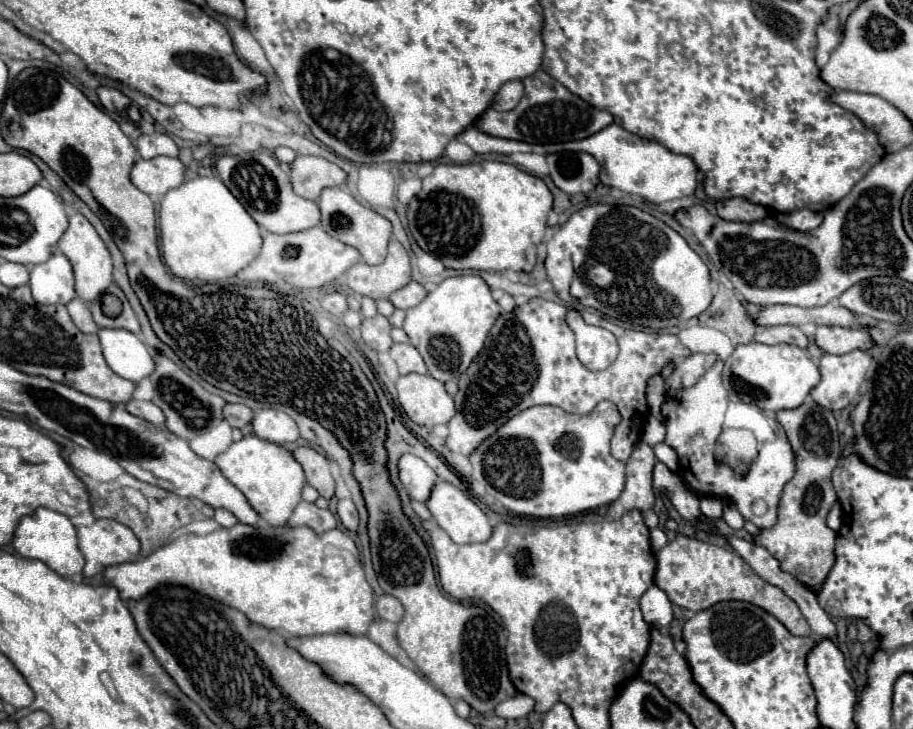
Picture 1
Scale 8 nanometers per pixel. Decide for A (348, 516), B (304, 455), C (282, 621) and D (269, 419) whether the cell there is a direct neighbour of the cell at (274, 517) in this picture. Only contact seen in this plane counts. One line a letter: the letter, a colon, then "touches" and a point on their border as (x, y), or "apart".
A: apart
B: touches (300, 465)
C: touches (272, 524)
D: touches (263, 439)

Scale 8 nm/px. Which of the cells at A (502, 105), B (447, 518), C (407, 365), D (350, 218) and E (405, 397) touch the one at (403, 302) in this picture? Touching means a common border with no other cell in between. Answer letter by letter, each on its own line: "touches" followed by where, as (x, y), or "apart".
A: apart
B: apart
C: apart
D: apart
E: apart

